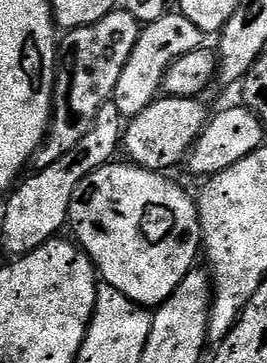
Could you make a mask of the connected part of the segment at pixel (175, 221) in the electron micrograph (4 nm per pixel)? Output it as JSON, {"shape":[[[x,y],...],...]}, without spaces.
{"shape":[[[112,162],[93,170],[93,174],[89,174],[89,178],[85,178],[85,182],[81,182],[81,186],[77,186],[77,190],[73,190],[73,198],[69,206],[69,221],[70,231],[73,233],[74,239],[77,241],[80,248],[87,253],[89,259],[95,263],[95,271],[101,277],[102,283],[109,288],[121,290],[121,294],[125,294],[135,304],[144,306],[158,306],[164,304],[169,298],[169,294],[173,294],[173,290],[177,286],[181,286],[181,282],[189,275],[196,267],[195,259],[200,259],[201,245],[203,242],[203,231],[201,230],[201,222],[199,221],[199,205],[194,195],[190,196],[185,189],[179,184],[174,184],[170,180],[170,175],[162,172],[154,172],[153,170],[145,170],[141,166],[130,162]]]}

